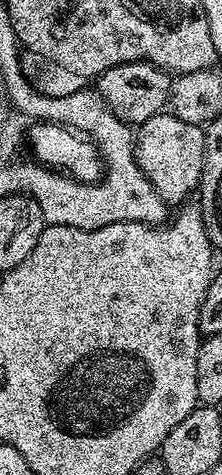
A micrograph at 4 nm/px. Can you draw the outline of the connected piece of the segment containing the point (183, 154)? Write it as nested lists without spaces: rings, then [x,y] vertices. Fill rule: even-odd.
[[[161,112],[135,127],[134,137],[136,163],[142,168],[146,180],[150,180],[154,192],[158,192],[158,196],[169,204],[180,204],[191,199],[188,197],[191,194],[193,197],[204,171],[205,131],[194,124],[186,124],[186,120],[178,120],[178,116],[171,112]]]

